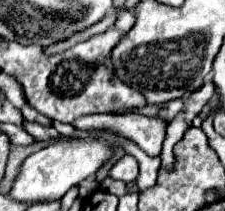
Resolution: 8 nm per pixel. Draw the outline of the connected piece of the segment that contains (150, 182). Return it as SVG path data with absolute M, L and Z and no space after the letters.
M117 137L119 139L119 145L125 149L125 153L133 155L137 161L139 161L139 179L137 179L137 185L141 191L149 189L155 185L157 181L157 171L159 171L159 165L161 165L161 159L159 157L149 157L147 153L143 153L133 141L125 139L125 137Z

